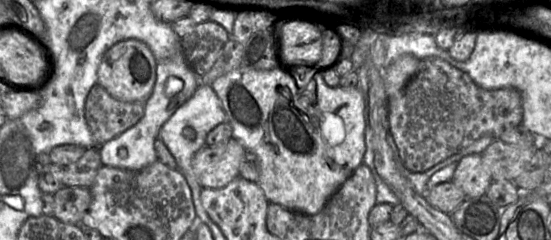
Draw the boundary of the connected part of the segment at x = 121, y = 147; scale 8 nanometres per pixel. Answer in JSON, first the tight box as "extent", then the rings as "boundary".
{"extent":[98,41,200,170],"boundary":[[[179,41],[179,50],[171,57],[163,59],[157,63],[156,81],[152,93],[144,102],[145,110],[143,117],[131,128],[127,129],[115,138],[107,141],[103,145],[98,146],[103,166],[127,170],[140,170],[157,161],[158,157],[154,149],[154,142],[158,138],[159,130],[161,129],[162,125],[172,116],[172,114],[192,97],[199,85],[200,78],[186,63],[181,52]]]}

